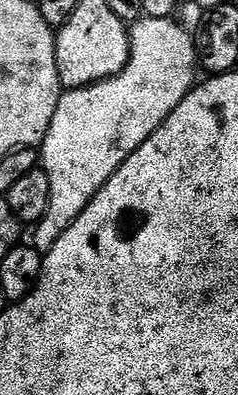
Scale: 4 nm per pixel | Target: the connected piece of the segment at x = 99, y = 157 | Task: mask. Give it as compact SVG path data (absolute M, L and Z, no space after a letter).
M169 17L138 18L129 26L130 57L126 65L115 77L104 79L83 89L68 89L56 103L56 115L48 127L40 146L40 168L48 175L48 211L40 223L33 226L32 244L37 253L45 254L72 227L72 223L82 214L84 207L112 179L118 170L139 147L146 142L168 119L168 115L186 98L196 84L196 54L191 30L178 29L177 20Z

